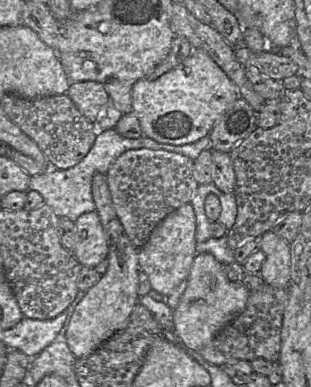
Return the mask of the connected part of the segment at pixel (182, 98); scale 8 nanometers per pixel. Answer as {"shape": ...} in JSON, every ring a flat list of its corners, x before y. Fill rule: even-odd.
{"shape":[[193,50,182,63,156,80,138,80,132,87,131,96,132,113,139,119,143,136,159,143,183,145,194,143,210,134,216,121,241,97,241,94,235,83,206,52]]}

